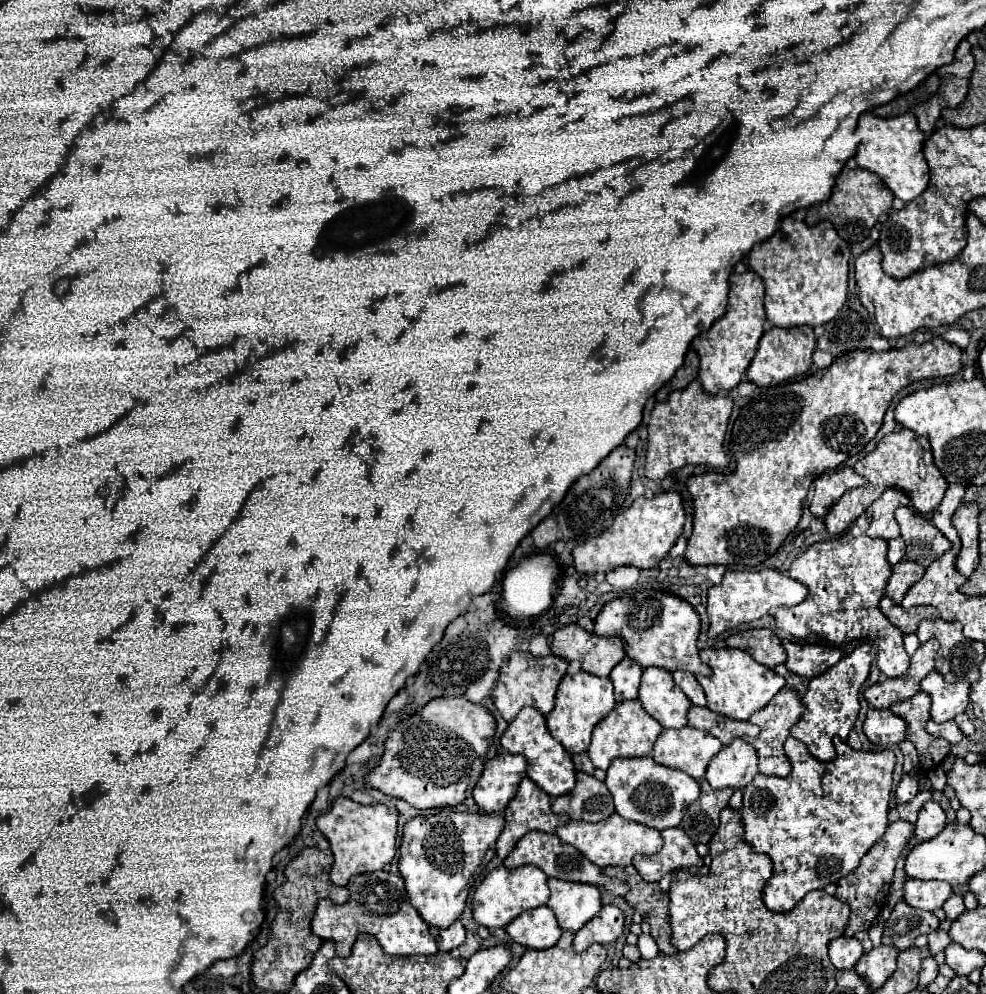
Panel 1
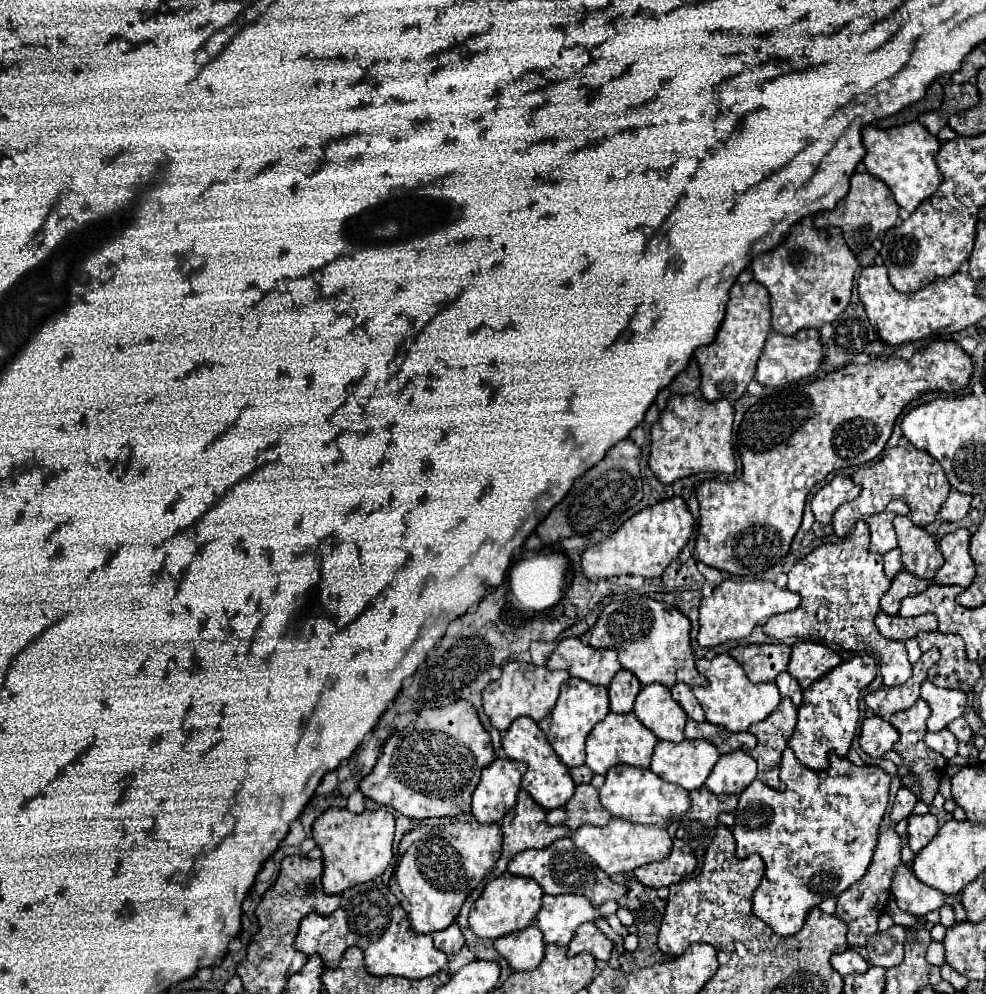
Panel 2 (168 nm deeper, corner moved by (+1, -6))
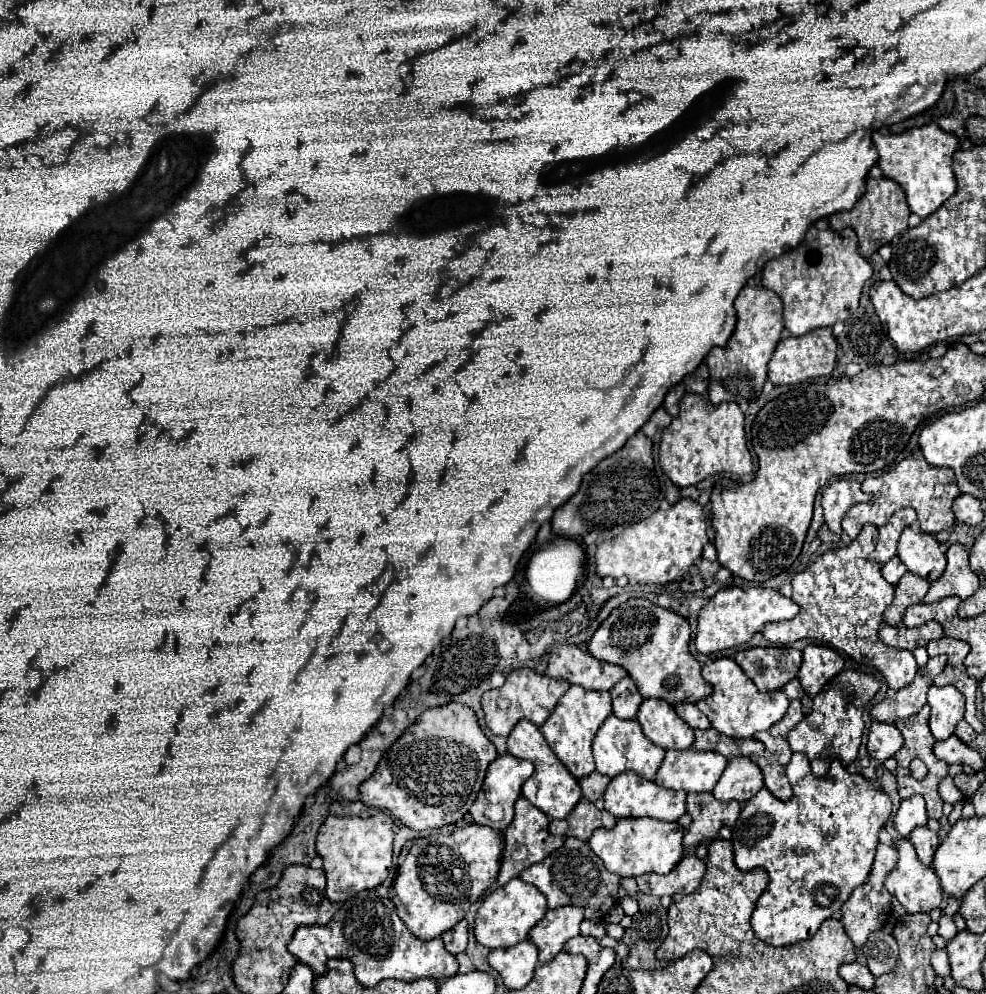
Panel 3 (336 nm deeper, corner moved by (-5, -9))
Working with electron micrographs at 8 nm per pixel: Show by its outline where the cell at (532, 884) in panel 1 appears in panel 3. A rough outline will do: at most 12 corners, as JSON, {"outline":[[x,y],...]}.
{"outline":[[515,878],[485,896],[473,934],[491,950],[523,942],[545,896]]}

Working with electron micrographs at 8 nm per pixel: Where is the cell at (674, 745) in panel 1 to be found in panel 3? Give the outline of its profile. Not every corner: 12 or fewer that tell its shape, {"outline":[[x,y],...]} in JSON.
{"outline":[[669,750],[655,784],[711,792],[727,758],[715,752]]}

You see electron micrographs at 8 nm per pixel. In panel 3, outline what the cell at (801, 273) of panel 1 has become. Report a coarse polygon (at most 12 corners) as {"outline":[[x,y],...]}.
{"outline":[[817,230],[765,264],[785,328],[857,310],[873,266],[855,230]]}

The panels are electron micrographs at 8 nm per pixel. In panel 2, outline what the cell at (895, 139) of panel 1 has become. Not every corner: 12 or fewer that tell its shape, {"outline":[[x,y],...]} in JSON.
{"outline":[[921,123],[861,131],[867,173],[911,213],[937,191],[939,141]]}

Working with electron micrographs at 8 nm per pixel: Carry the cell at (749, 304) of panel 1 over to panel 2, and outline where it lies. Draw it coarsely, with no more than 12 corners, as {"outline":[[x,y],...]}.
{"outline":[[735,283],[695,351],[707,401],[735,403],[771,329],[769,291]]}

